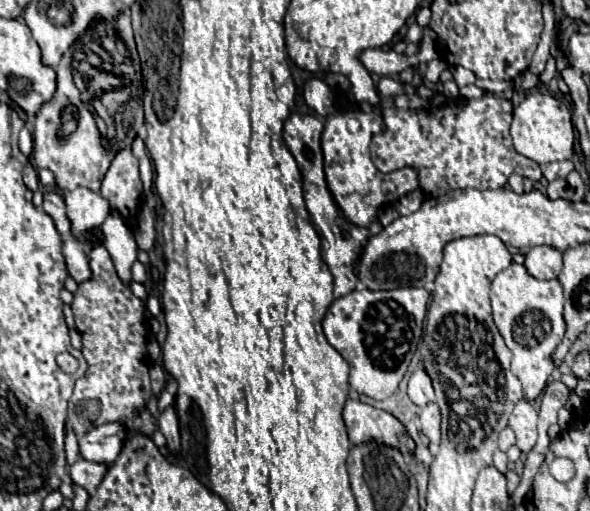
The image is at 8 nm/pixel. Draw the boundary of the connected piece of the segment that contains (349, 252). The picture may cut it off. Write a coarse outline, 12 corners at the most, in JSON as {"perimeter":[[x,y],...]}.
{"perimeter":[[290,114],[284,142],[302,172],[334,296],[358,284],[368,228],[338,216],[324,176],[324,122]]}

